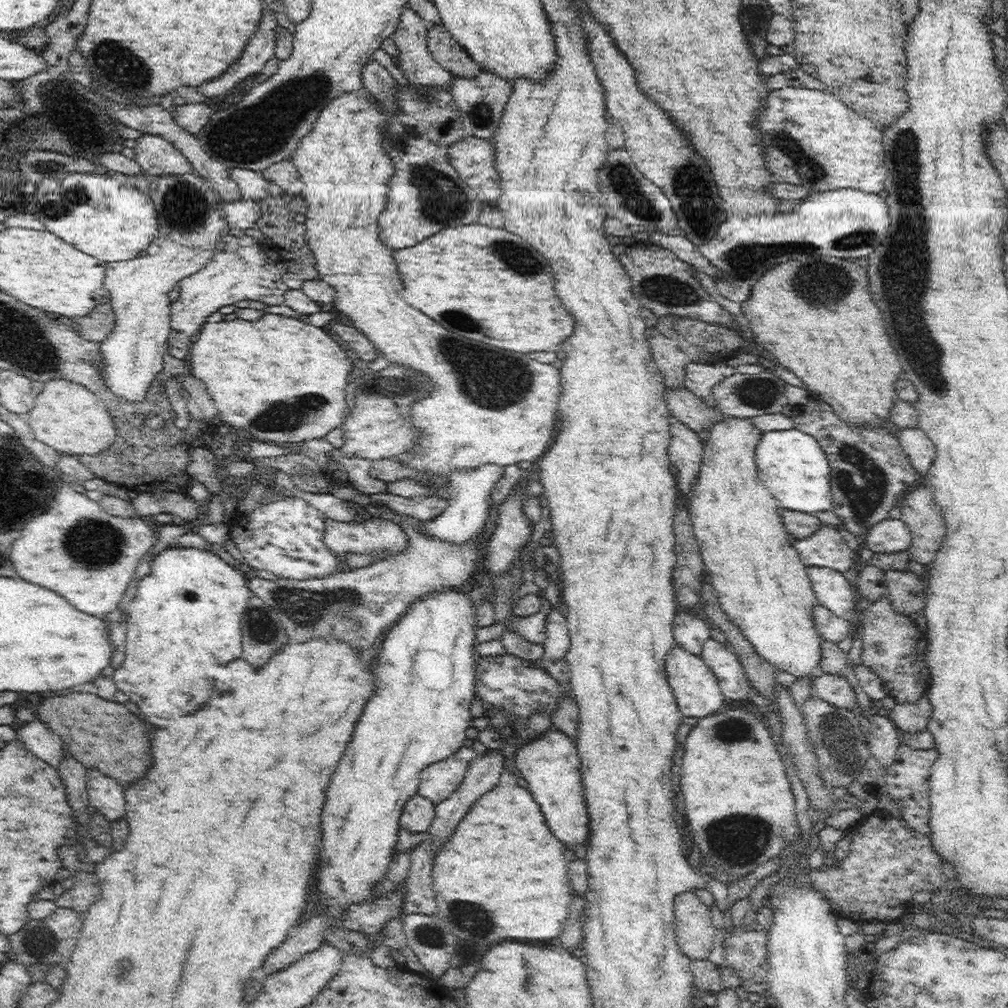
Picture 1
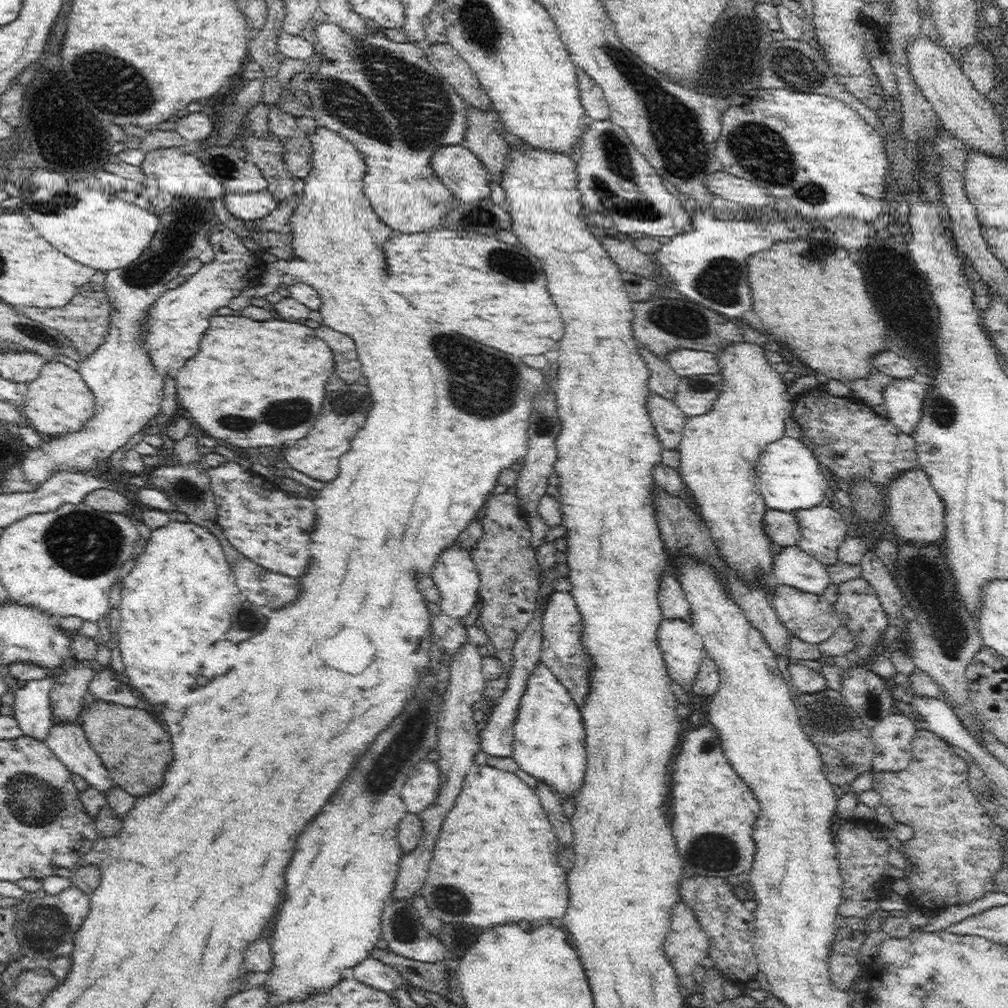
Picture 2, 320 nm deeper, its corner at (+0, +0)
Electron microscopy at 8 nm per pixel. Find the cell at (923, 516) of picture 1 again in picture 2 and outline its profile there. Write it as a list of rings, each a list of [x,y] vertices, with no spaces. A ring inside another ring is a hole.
[[[918,468],[902,474],[887,486],[886,496],[885,517],[894,527],[897,541],[926,546],[938,544],[942,540],[944,505],[942,499],[930,486],[928,475],[924,471]]]

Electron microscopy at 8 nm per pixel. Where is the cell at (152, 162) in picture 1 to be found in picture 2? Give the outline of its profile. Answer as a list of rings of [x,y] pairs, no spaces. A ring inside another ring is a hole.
[[[161,147],[150,150],[145,153],[144,161],[139,166],[148,177],[158,180],[162,190],[174,192],[174,196],[182,194],[182,196],[210,196],[210,198],[216,198],[222,192],[220,182],[214,180],[210,173],[204,170],[205,166],[199,155],[186,154],[181,147]]]

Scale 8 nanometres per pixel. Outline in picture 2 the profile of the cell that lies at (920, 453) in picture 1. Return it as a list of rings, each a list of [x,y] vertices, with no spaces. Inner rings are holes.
[[[911,379],[897,380],[885,390],[888,419],[900,432],[913,438],[922,416],[924,388]]]

